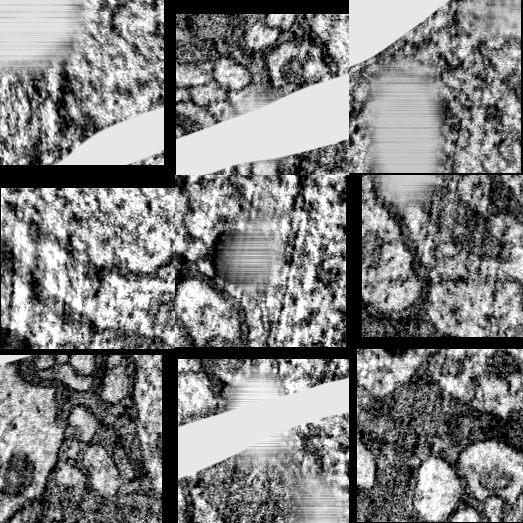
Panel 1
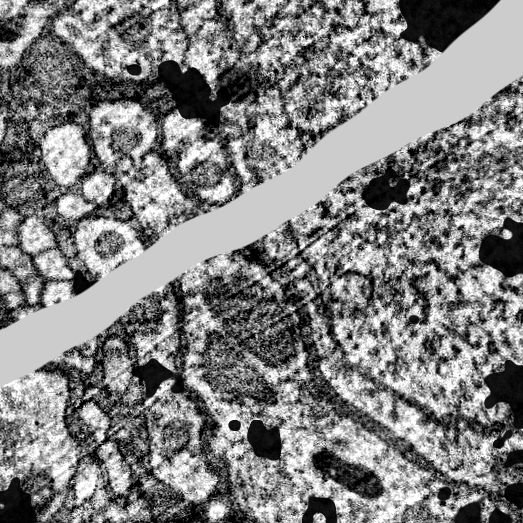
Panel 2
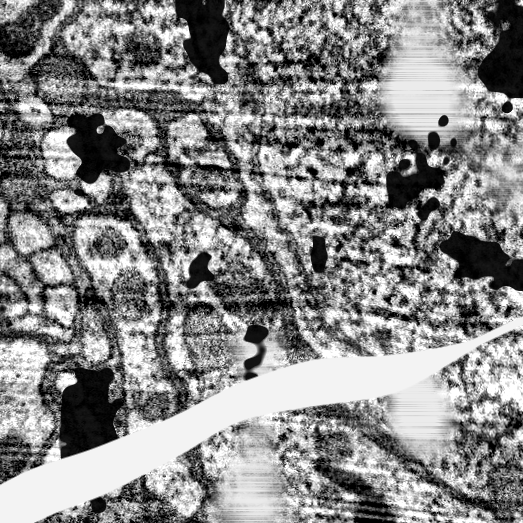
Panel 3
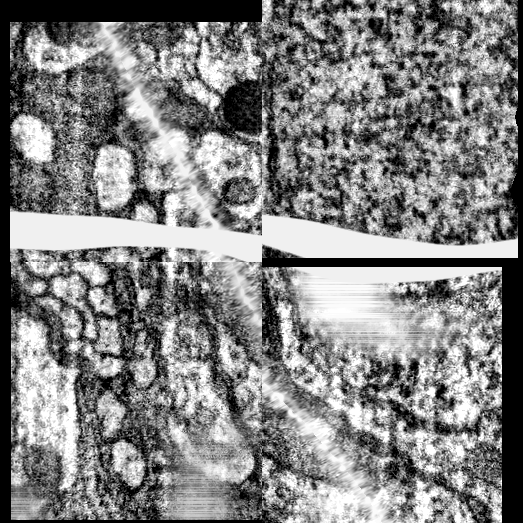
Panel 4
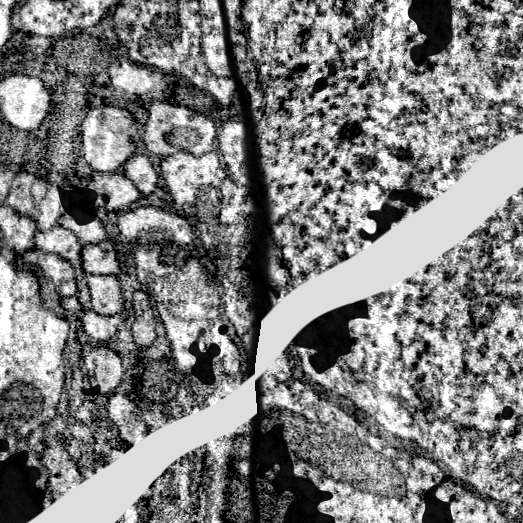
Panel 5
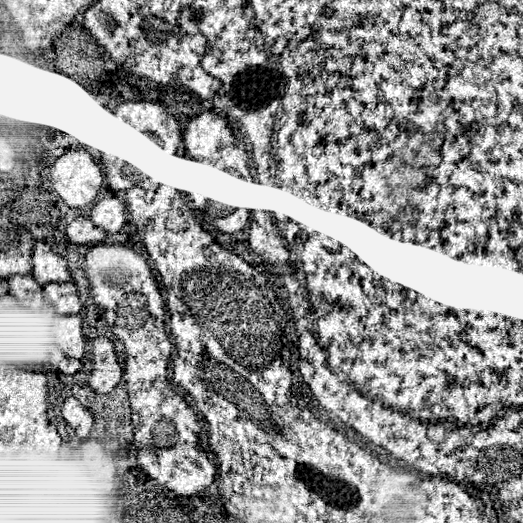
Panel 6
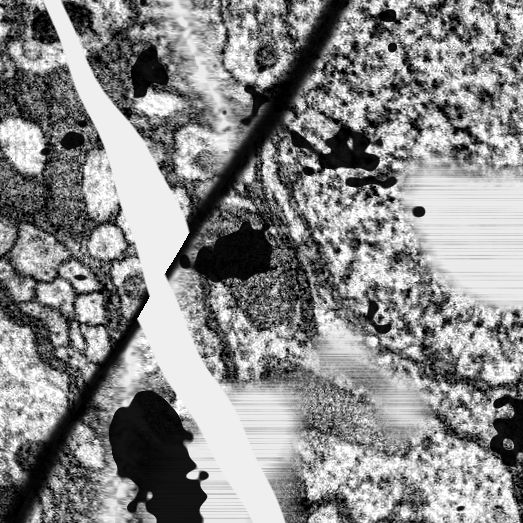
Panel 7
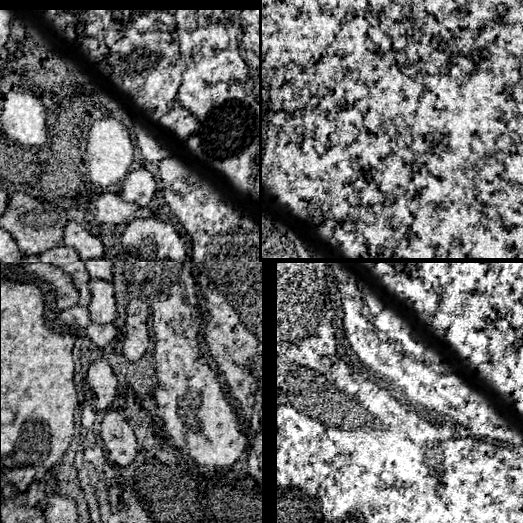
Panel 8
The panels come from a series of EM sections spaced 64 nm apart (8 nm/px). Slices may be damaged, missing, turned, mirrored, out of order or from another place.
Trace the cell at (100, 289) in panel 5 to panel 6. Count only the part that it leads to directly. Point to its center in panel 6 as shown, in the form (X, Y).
(66, 332)

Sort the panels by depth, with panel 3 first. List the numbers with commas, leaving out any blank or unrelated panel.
3, 2, 6, 1, 8, 4, 7, 5

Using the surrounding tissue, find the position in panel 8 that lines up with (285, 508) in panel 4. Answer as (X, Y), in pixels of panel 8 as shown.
(328, 474)

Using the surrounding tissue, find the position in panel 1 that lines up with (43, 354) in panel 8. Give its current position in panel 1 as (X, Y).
(27, 401)

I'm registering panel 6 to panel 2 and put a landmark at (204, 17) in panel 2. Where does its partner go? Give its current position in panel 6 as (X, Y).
(224, 24)

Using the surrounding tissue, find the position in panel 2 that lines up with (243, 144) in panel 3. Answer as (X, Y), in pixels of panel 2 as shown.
(233, 136)

